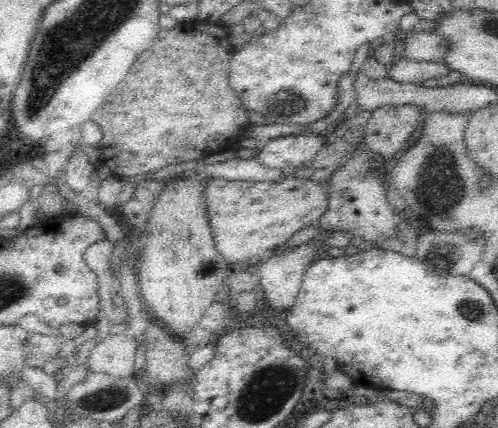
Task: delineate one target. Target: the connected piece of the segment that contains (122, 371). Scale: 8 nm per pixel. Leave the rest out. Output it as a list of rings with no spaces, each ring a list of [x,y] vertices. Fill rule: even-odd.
[[[130,333],[109,335],[90,351],[86,365],[90,373],[106,373],[112,377],[135,375],[136,342]]]

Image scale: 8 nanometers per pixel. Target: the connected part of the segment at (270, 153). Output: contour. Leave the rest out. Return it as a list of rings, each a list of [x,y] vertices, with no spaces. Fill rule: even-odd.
[[[314,133],[309,136],[291,135],[274,138],[262,149],[258,149],[254,158],[268,168],[300,168],[316,156],[324,140],[325,137]]]

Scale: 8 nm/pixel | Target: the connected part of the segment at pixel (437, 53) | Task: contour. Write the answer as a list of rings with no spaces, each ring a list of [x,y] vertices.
[[[436,31],[418,32],[404,41],[404,57],[416,62],[441,62],[448,52],[448,39]]]

